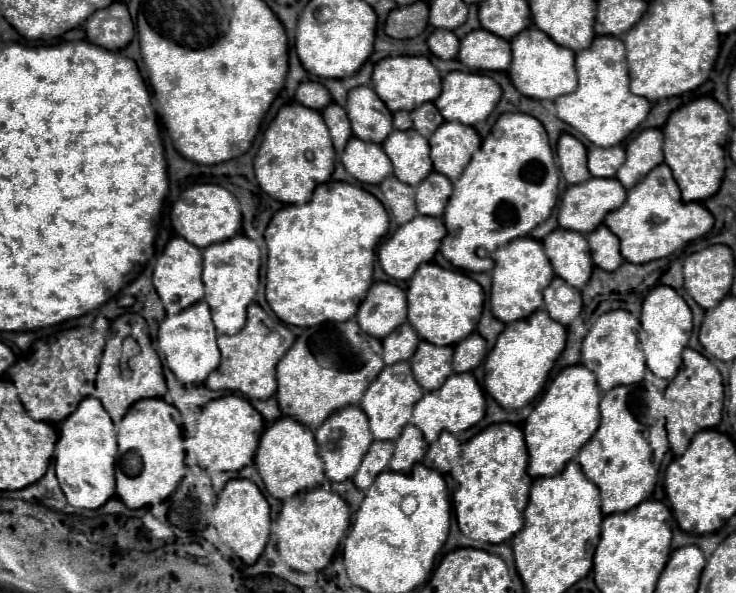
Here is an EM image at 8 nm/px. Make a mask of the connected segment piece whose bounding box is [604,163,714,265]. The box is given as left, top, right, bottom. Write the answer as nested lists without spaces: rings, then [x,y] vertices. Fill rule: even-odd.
[[[662,163],[654,167],[634,189],[628,191],[626,203],[620,209],[608,213],[604,225],[620,239],[622,257],[628,263],[640,265],[668,257],[678,247],[706,235],[714,225],[714,217],[702,203],[684,203],[680,199],[680,189],[672,177],[670,167]],[[654,219],[660,221],[654,223]]]

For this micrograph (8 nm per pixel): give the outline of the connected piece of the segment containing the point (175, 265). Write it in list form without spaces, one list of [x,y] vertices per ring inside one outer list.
[[[174,237],[164,253],[158,257],[156,267],[154,267],[154,287],[158,291],[160,301],[164,303],[166,313],[180,313],[182,309],[194,305],[194,301],[204,299],[204,289],[202,289],[202,251],[194,245],[190,245],[184,237]]]

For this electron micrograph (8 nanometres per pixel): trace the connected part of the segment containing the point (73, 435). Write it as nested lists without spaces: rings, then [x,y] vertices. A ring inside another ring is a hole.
[[[94,397],[80,401],[78,409],[66,417],[58,427],[58,441],[54,449],[54,469],[60,489],[66,495],[68,505],[80,509],[98,509],[114,497],[114,463],[116,463],[116,431],[110,415],[102,403]]]

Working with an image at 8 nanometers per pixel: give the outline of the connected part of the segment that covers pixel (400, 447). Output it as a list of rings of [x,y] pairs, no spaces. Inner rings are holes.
[[[406,425],[402,435],[396,439],[396,451],[390,461],[390,469],[398,473],[408,473],[416,463],[426,455],[428,443],[422,437],[422,431],[414,425]]]

